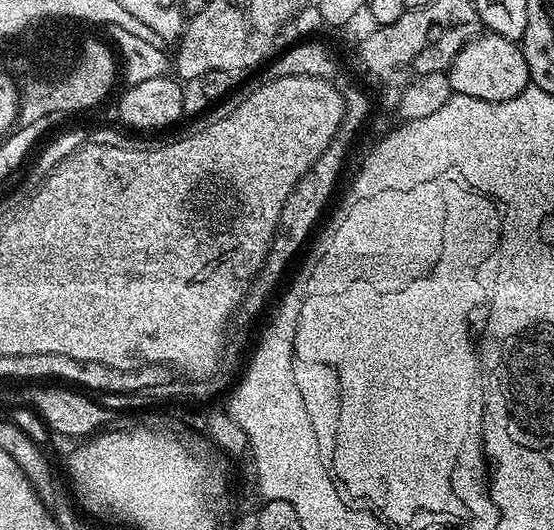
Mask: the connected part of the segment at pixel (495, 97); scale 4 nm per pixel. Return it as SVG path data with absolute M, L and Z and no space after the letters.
M487 31L469 40L456 54L448 69L451 93L468 98L480 98L484 102L504 102L514 98L530 84L528 62L521 47L515 41Z

